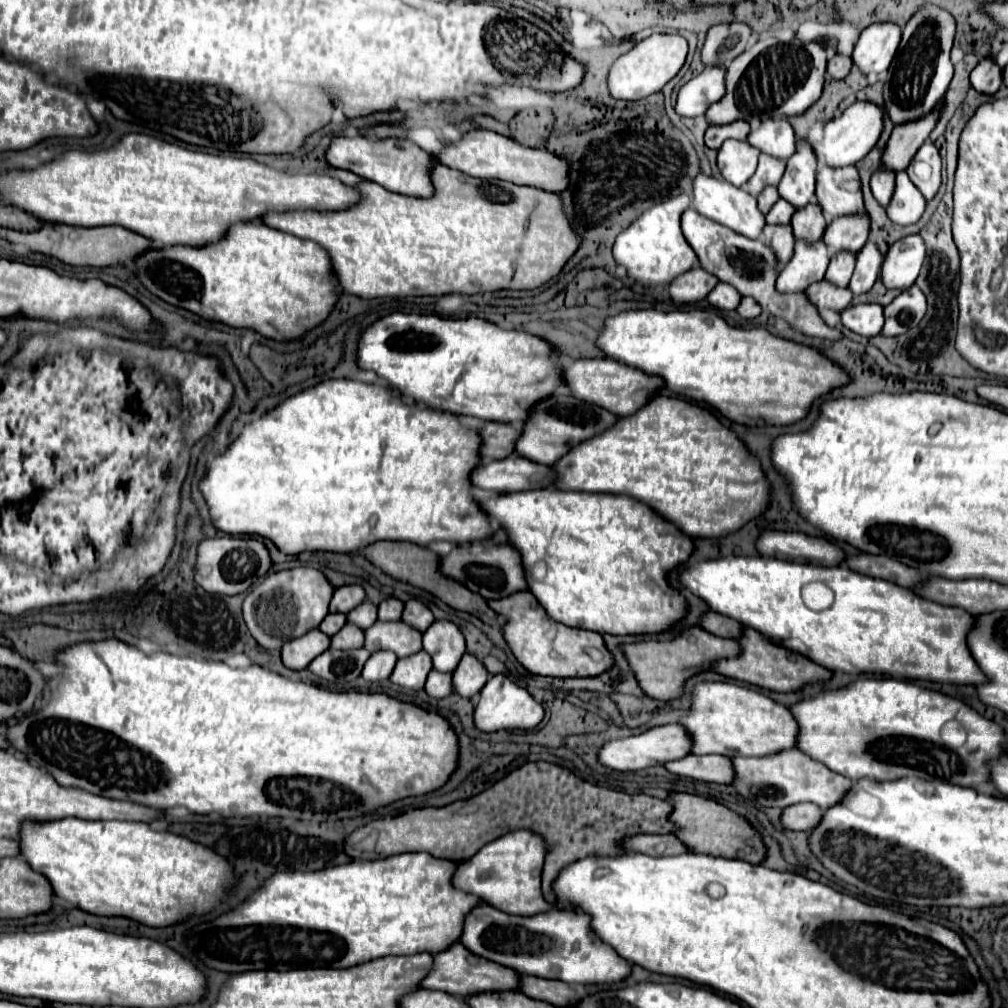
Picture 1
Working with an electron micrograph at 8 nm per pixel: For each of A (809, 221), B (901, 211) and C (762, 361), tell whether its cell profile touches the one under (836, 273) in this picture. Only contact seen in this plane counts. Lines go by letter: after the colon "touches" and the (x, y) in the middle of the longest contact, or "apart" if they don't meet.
A: apart
B: apart
C: apart

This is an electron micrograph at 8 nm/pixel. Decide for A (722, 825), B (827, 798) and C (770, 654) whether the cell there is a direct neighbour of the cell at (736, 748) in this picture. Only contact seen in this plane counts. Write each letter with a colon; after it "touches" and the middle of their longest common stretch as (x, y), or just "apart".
A: apart
B: touches (762, 754)
C: touches (756, 688)

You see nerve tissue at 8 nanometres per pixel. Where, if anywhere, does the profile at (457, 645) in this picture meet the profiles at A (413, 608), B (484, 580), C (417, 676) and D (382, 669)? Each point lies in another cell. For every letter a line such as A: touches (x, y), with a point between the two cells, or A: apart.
A: touches (428, 626)
B: apart
C: touches (428, 655)
D: apart

